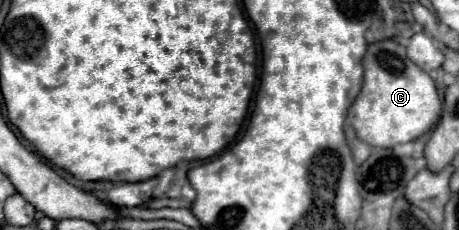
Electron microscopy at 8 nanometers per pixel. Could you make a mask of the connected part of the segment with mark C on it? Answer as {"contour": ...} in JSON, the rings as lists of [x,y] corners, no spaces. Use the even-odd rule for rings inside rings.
{"contour":[[[390,38],[370,44],[362,58],[362,66],[364,84],[348,110],[348,124],[366,144],[376,148],[394,148],[420,138],[438,122],[442,102],[434,80],[408,60],[404,44]]]}

